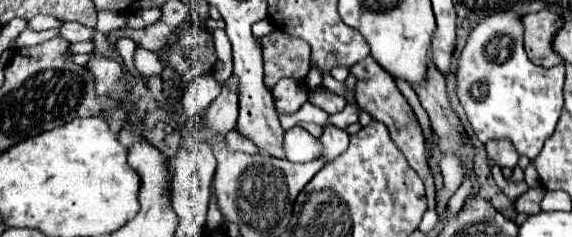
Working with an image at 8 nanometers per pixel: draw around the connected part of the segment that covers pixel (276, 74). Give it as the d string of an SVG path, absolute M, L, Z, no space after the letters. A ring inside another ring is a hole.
M280 30L262 36L264 52L264 84L268 90L282 78L304 80L310 72L310 46L300 40L292 40Z

